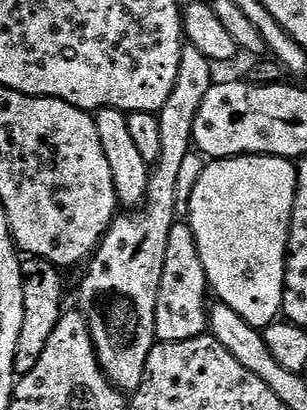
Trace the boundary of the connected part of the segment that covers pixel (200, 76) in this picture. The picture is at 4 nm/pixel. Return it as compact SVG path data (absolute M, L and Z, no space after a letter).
M186 43L182 47L179 58L179 78L175 78L175 90L171 90L171 98L167 98L167 102L161 107L159 113L162 151L151 166L145 202L140 208L126 211L114 219L105 237L97 245L96 252L88 261L89 269L81 280L79 308L89 324L89 333L93 339L97 361L105 377L123 394L136 392L143 382L147 358L157 340L155 306L159 294L159 282L163 278L163 262L167 262L167 234L171 234L171 226L177 216L175 182L179 182L179 170L183 158L187 158L187 154L193 148L195 114L199 114L199 106L203 106L203 98L207 98L207 90L211 90L214 86L213 71L215 71L214 65L207 58L203 58L203 54L195 45Z

